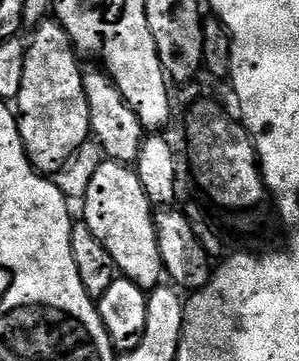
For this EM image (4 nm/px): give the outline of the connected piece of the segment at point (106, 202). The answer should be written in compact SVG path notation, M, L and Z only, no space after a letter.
M104 161L92 176L86 198L81 200L81 218L92 229L92 237L108 249L115 268L125 278L140 285L149 293L164 279L164 268L160 257L160 245L156 241L154 224L155 208L140 185L140 177L133 166Z

